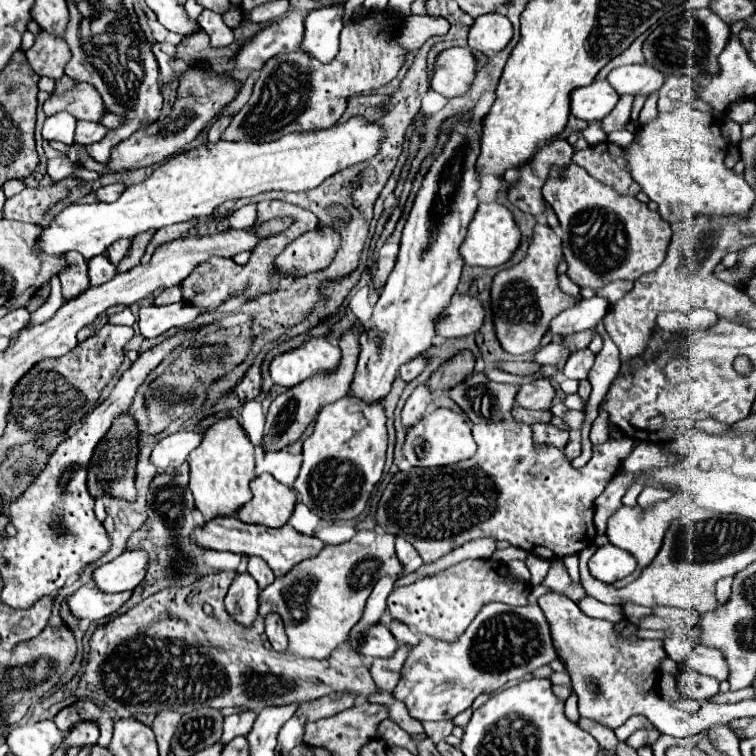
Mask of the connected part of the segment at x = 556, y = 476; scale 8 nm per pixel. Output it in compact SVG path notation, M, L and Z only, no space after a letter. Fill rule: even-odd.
M498 422L498 424L474 424L472 426L472 434L474 434L474 440L478 444L478 450L476 450L476 456L470 458L470 460L464 460L464 462L458 462L458 464L452 464L452 466L442 466L442 468L410 468L406 472L398 472L390 484L386 486L382 498L380 498L380 504L378 504L378 524L390 528L392 534L398 534L398 536L404 536L422 556L422 562L424 564L432 564L436 562L438 558L446 556L450 550L454 550L456 546L462 546L464 542L468 540L476 540L476 538L484 538L484 536L492 536L496 540L506 540L510 542L512 546L518 546L518 548L524 548L526 552L530 554L536 554L540 558L546 558L546 560L556 560L556 558L564 558L568 554L578 554L582 552L586 546L590 546L594 542L594 534L596 534L596 528L594 528L594 500L604 492L604 488L610 484L610 480L620 472L620 466L624 462L624 458L634 450L634 440L632 438L620 438L620 440L608 440L600 446L592 446L592 458L586 466L582 468L572 468L570 460L564 456L562 450L556 450L554 446L544 446L542 450L536 450L534 448L534 440L532 440L532 430L520 422Z

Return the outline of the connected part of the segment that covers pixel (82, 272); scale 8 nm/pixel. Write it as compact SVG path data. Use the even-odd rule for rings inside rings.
M68 252L66 260L68 260L68 270L60 274L62 296L64 300L72 300L76 298L76 294L82 294L90 286L90 278L88 278L88 266L80 254Z

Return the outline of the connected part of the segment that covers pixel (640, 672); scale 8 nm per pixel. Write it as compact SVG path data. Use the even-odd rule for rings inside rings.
M555 592L541 596L538 605L548 618L558 658L570 674L572 690L578 696L580 716L616 730L630 716L642 714L662 734L688 738L702 732L702 716L690 716L658 696L656 682L660 664L666 658L662 640L628 640L616 632L612 622L584 616L576 602Z

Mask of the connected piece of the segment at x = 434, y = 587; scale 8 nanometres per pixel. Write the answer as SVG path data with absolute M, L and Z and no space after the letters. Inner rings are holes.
M462 560L434 576L428 576L410 586L396 588L388 598L392 620L404 622L420 634L454 642L474 620L478 610L488 602L504 602L510 606L526 606L530 584L516 582L508 574L508 566L496 560Z

